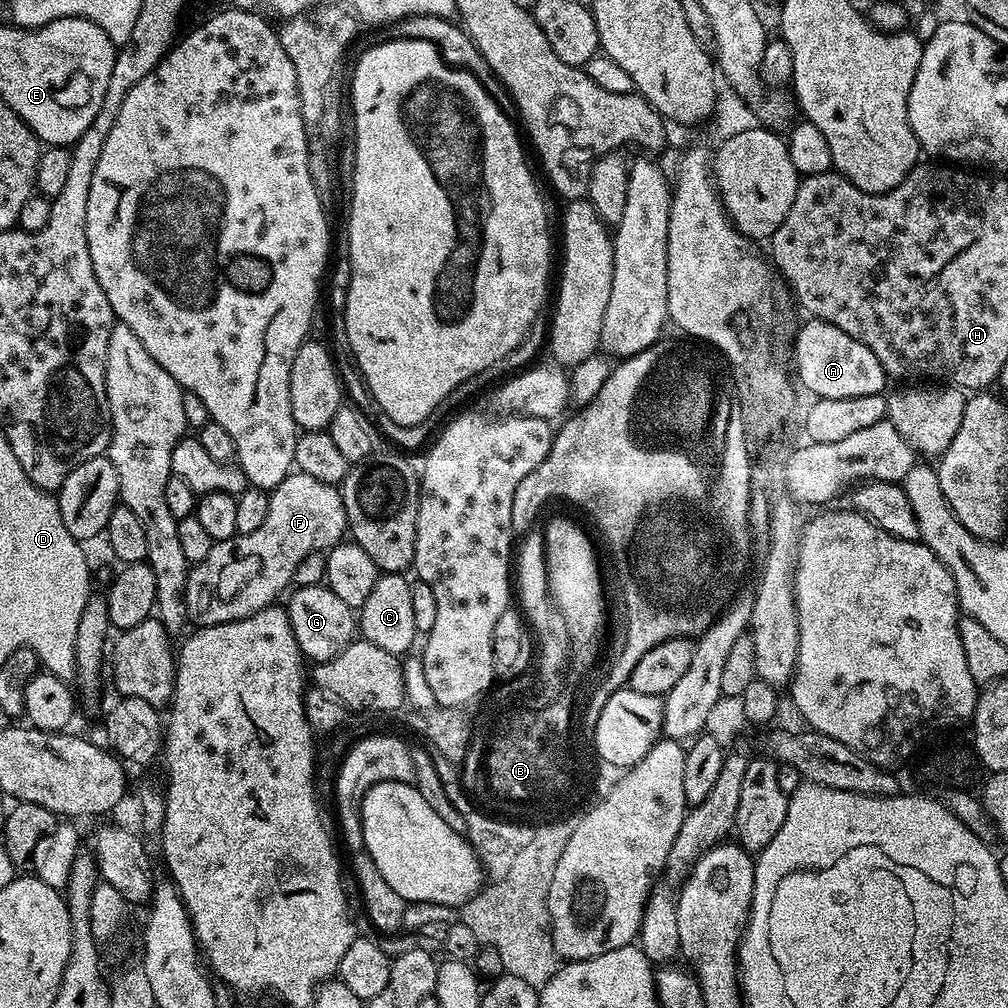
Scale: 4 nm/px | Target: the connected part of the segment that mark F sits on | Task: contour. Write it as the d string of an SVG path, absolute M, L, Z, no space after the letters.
M292 472L278 487L269 493L270 508L265 521L248 535L237 533L230 539L215 541L206 558L193 565L188 572L184 587L184 605L189 621L197 627L220 625L241 620L260 609L271 607L286 586L293 581L294 570L299 562L312 552L327 551L341 543L347 535L350 522L346 518L345 503L335 485L318 482L316 478L301 472Z

